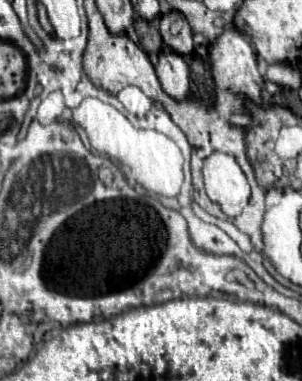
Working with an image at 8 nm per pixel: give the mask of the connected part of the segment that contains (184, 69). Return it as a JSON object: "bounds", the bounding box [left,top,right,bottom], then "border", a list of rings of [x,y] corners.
{"bounds":[156,49,190,101],"border":[[[164,49],[158,57],[156,75],[162,83],[164,93],[172,99],[184,101],[190,97],[190,69],[180,55]]]}

